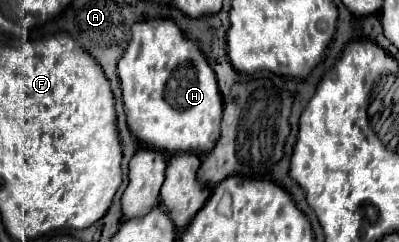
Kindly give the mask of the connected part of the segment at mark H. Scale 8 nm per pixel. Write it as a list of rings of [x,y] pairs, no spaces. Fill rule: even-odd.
[[[154,17],[136,23],[132,27],[132,41],[128,45],[128,51],[124,51],[120,63],[118,63],[118,75],[120,75],[120,87],[126,107],[126,119],[130,131],[148,147],[164,149],[172,153],[182,151],[196,151],[196,153],[208,153],[216,145],[220,137],[220,119],[222,119],[222,107],[224,99],[216,83],[216,75],[206,61],[206,55],[202,53],[196,39],[190,39],[172,19]]]

